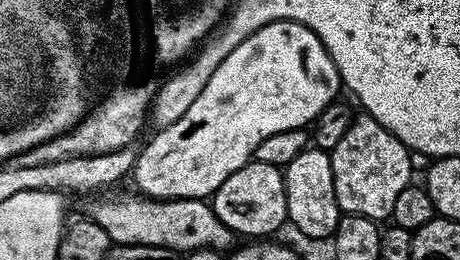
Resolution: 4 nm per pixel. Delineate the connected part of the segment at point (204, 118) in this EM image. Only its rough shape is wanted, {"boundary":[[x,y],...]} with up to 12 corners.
{"boundary":[[271,22],[218,68],[131,177],[207,199],[274,132],[337,101],[300,22]]}

